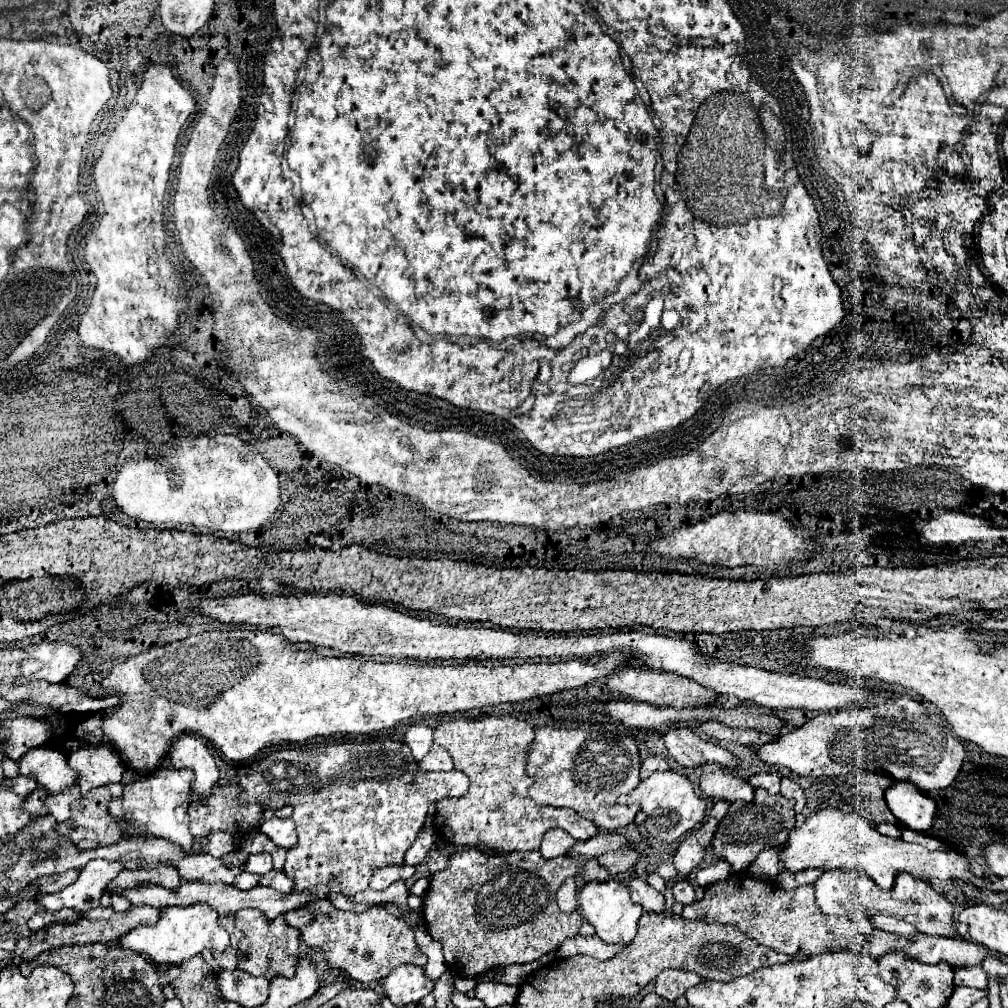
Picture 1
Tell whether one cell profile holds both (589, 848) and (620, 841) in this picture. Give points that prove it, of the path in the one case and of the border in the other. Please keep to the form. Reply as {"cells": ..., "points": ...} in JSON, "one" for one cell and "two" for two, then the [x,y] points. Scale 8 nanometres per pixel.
{"cells":"one","points":[[605,843]]}

